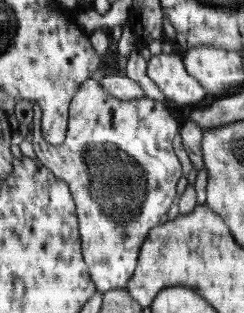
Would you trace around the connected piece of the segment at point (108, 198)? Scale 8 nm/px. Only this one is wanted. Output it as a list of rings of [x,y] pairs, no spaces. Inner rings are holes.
[[[92,79],[87,80],[71,100],[67,135],[62,144],[54,145],[43,136],[41,108],[35,109],[35,117],[30,124],[34,138],[31,143],[36,158],[46,168],[51,169],[59,180],[72,184],[72,192],[76,192],[75,207],[80,208],[80,236],[84,236],[83,259],[88,264],[92,279],[101,293],[127,286],[136,270],[144,240],[147,240],[148,232],[154,230],[154,226],[172,206],[172,200],[176,198],[176,184],[182,176],[182,166],[172,150],[172,138],[178,134],[180,128],[176,118],[162,106],[158,108],[158,118],[152,124],[154,128],[140,128],[136,126],[136,120],[138,122],[142,120],[136,102],[130,106],[130,102],[114,98],[100,81]]]

